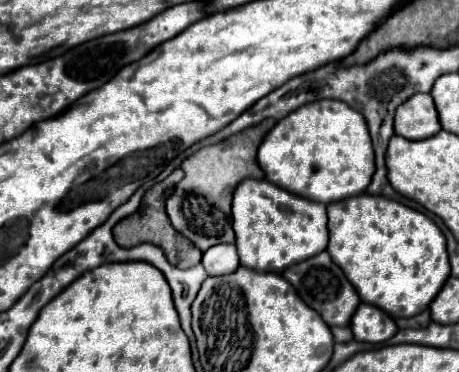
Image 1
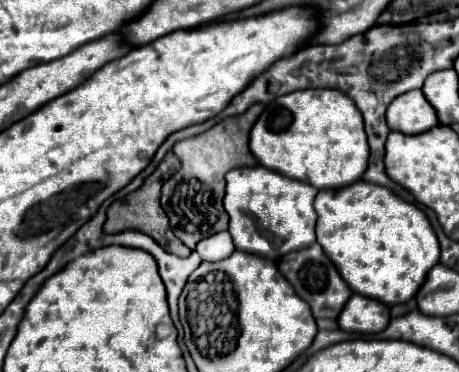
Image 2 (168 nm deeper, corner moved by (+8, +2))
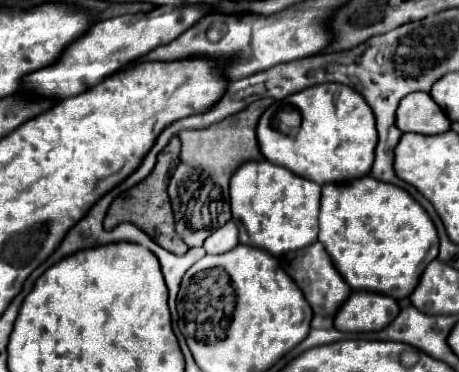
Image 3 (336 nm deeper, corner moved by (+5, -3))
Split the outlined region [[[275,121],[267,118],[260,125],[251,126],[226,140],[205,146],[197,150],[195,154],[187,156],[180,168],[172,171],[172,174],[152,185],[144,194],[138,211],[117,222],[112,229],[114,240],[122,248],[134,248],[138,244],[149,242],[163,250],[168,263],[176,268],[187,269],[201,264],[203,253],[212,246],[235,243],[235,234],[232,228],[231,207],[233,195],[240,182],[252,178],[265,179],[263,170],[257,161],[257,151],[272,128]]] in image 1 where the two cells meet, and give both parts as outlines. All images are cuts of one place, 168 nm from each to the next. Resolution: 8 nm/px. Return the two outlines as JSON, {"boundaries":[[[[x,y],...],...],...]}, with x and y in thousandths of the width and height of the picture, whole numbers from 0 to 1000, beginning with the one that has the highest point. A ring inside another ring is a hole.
{"boundaries":[[[[582,317],[566,336],[547,339],[462,392],[436,398],[397,435],[399,478],[364,530],[359,562],[375,610],[442,680],[462,661],[512,653],[503,581],[508,524],[529,484],[577,481],[562,444],[560,406],[597,336],[599,325]]],[[[392,449],[375,460],[375,468],[359,478],[359,484],[336,495],[336,500],[331,497],[331,503],[316,516],[314,532],[309,532],[309,543],[301,556],[301,567],[285,575],[285,581],[261,591],[261,597],[255,597],[248,616],[244,616],[248,645],[257,653],[257,661],[283,669],[301,661],[301,656],[325,651],[327,656],[351,667],[366,696],[366,707],[383,720],[407,723],[418,720],[429,710],[438,710],[442,677],[410,645],[410,640],[397,634],[397,629],[388,626],[388,621],[375,610],[359,562],[364,530],[373,524],[375,511],[381,508],[381,500],[386,500],[397,478],[399,457],[394,457]]]]}

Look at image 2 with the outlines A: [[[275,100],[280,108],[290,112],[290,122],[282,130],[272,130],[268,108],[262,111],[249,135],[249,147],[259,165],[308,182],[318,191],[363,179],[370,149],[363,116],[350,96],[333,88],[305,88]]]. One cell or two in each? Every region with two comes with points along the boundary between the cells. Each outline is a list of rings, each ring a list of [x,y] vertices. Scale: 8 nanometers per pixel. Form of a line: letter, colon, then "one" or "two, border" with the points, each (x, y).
A: one

